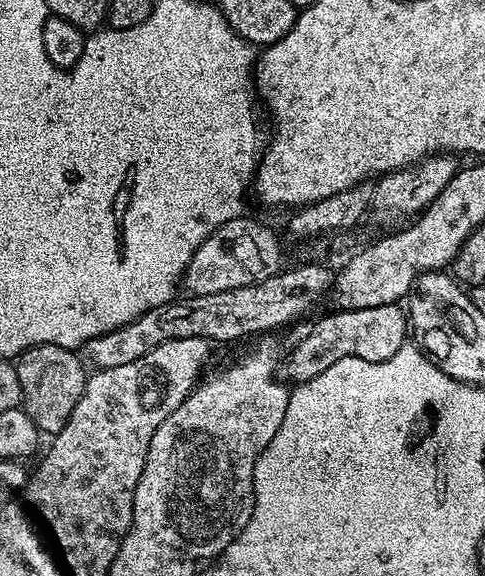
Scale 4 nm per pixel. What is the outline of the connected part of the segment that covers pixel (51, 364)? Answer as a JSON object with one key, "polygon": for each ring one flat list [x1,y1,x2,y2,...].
{"polygon":[[33,345,17,358,25,408,43,434,59,433,64,423,68,423,76,403,80,403,80,395,84,395,88,369,82,366,78,356,75,350,59,345]]}

